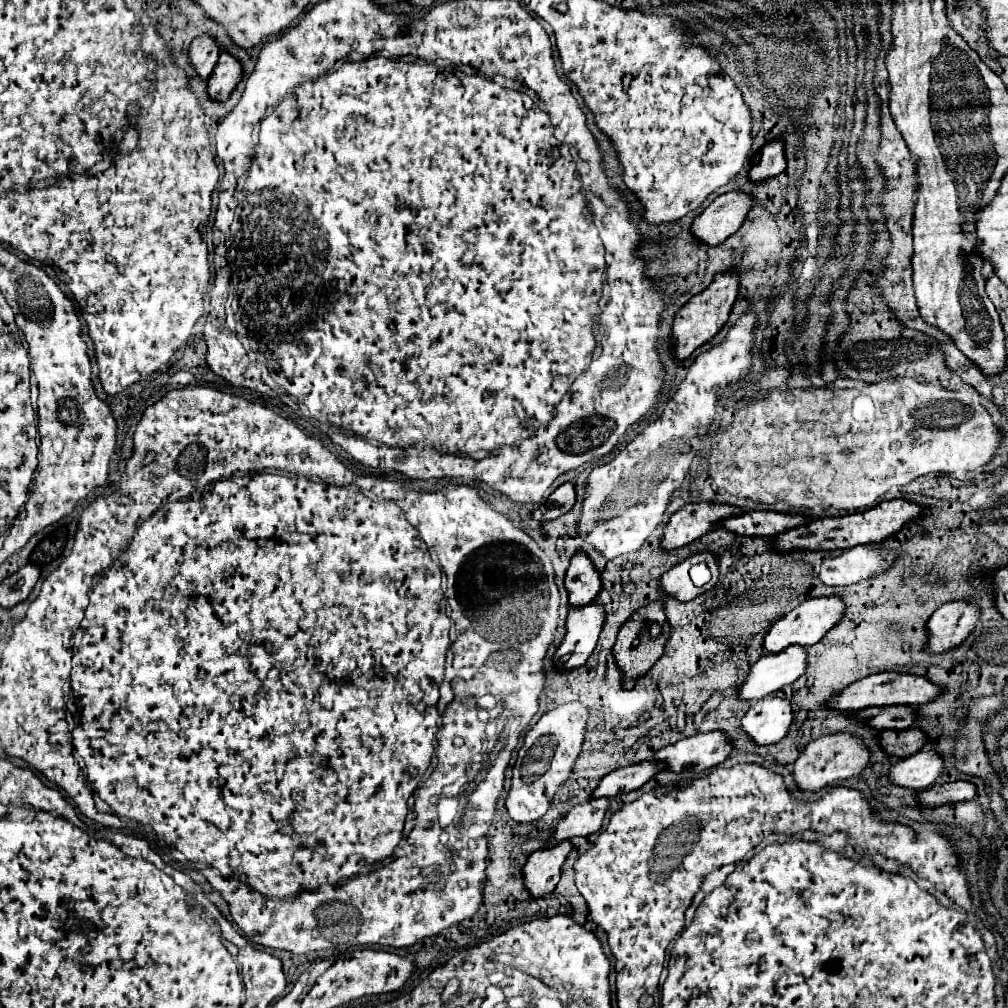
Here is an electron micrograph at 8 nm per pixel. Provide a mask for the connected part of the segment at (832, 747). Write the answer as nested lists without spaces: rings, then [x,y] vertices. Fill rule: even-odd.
[[[846,731],[828,733],[816,741],[810,741],[806,745],[806,749],[800,753],[800,757],[794,763],[794,779],[800,789],[818,791],[824,785],[838,783],[842,779],[860,775],[866,769],[868,761],[870,761],[870,749],[866,747],[864,739],[860,739],[852,733],[846,733]]]

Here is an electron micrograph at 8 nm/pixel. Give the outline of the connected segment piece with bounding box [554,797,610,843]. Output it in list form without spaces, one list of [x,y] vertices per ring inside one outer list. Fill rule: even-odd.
[[[602,797],[602,799],[590,799],[582,805],[572,807],[564,819],[558,823],[556,831],[554,831],[554,841],[564,841],[564,839],[572,839],[576,835],[590,835],[600,831],[606,811],[608,811],[610,799]]]

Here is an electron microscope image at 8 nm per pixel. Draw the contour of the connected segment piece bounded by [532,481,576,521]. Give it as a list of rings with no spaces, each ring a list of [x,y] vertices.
[[[568,481],[568,483],[562,483],[558,489],[554,489],[550,497],[544,501],[544,505],[532,511],[532,517],[536,521],[552,521],[568,513],[574,503],[576,503],[576,489],[574,489],[574,483]]]

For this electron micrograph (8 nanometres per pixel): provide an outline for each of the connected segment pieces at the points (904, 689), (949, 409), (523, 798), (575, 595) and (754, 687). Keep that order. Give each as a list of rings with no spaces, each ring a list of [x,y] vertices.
[[[876,673],[876,675],[868,675],[852,685],[848,685],[840,695],[834,695],[830,701],[830,707],[834,709],[844,709],[844,711],[858,711],[858,709],[866,709],[866,707],[874,707],[874,705],[924,705],[928,701],[934,701],[936,697],[940,697],[944,691],[940,691],[940,685],[932,683],[930,679],[924,679],[920,675],[912,675],[912,673]]]
[[[898,377],[894,381],[880,381],[864,389],[834,389],[834,387],[816,387],[816,389],[792,389],[792,391],[772,391],[766,399],[750,405],[748,409],[740,411],[734,421],[724,429],[722,439],[716,449],[710,453],[710,473],[714,475],[714,483],[736,497],[746,497],[752,501],[762,501],[762,503],[776,503],[776,501],[786,501],[788,505],[796,509],[808,509],[812,511],[814,507],[834,507],[838,511],[862,511],[870,507],[880,495],[890,491],[892,487],[906,485],[914,481],[916,477],[928,475],[928,473],[956,473],[956,471],[974,471],[986,463],[992,461],[992,457],[998,453],[1002,447],[1002,441],[1006,439],[1006,433],[996,425],[994,417],[986,411],[984,397],[980,393],[972,391],[948,391],[940,389],[934,385],[924,385],[918,383],[916,379],[908,377]]]
[[[564,703],[544,713],[538,723],[526,733],[524,745],[518,751],[514,765],[512,787],[506,799],[508,815],[518,823],[530,823],[540,819],[552,803],[558,787],[570,777],[574,763],[580,755],[588,725],[588,707],[582,703]]]
[[[576,551],[570,559],[564,583],[568,589],[570,605],[588,605],[600,593],[600,571],[594,567],[592,559],[586,553]]]
[[[788,647],[780,655],[762,655],[740,689],[742,699],[762,699],[784,685],[792,685],[808,669],[806,647]]]

